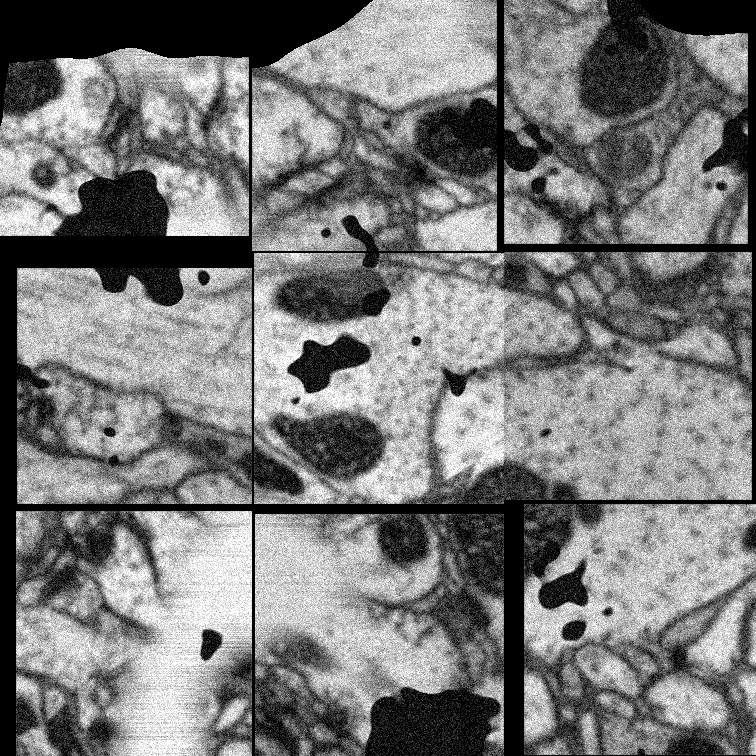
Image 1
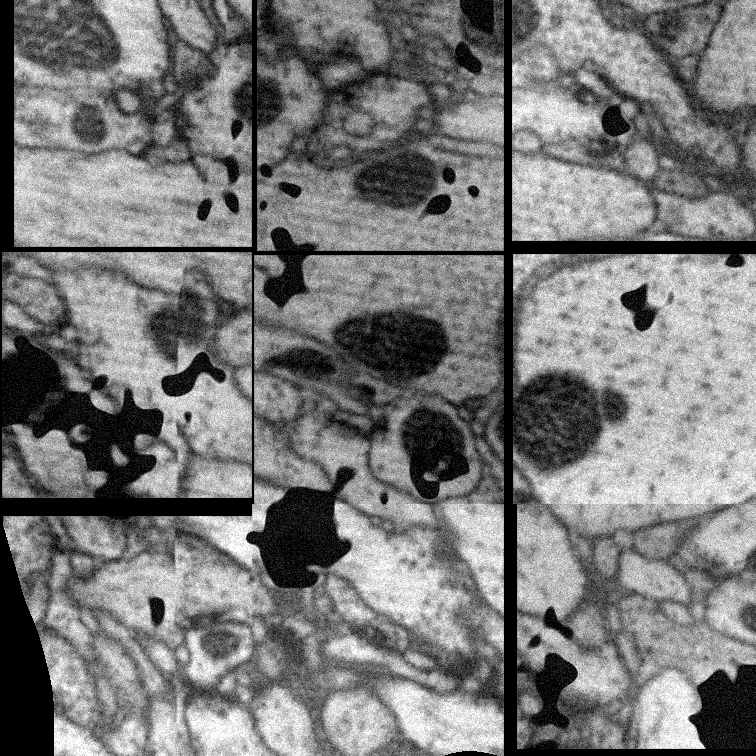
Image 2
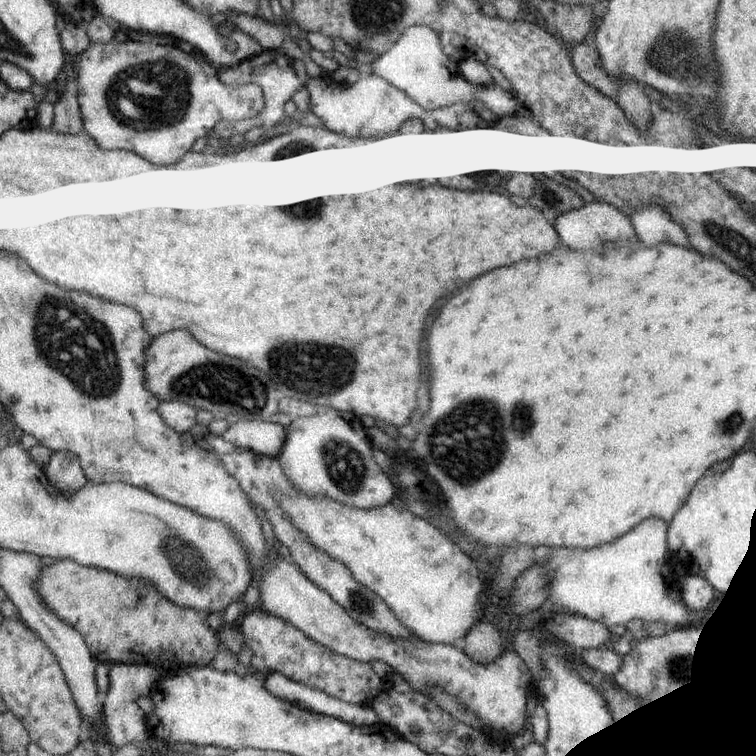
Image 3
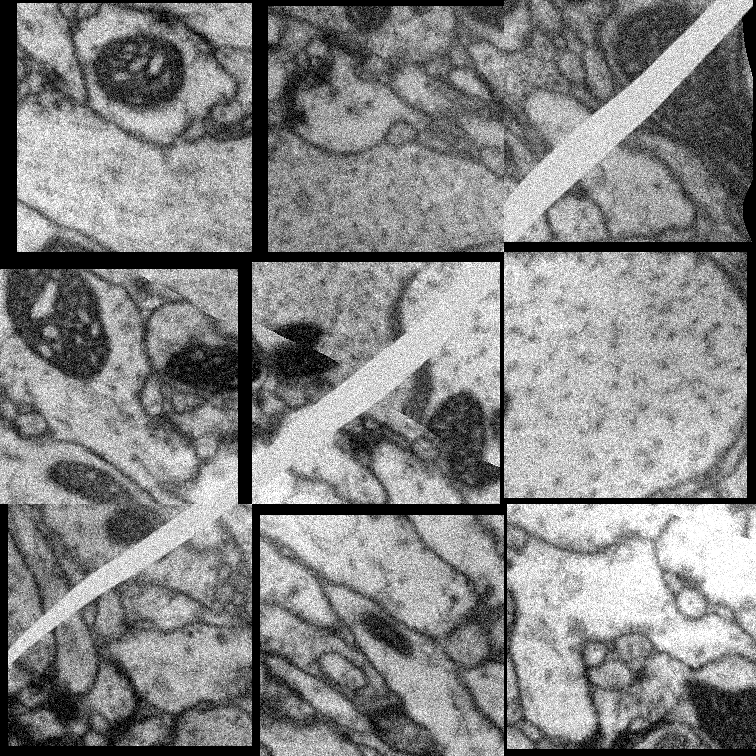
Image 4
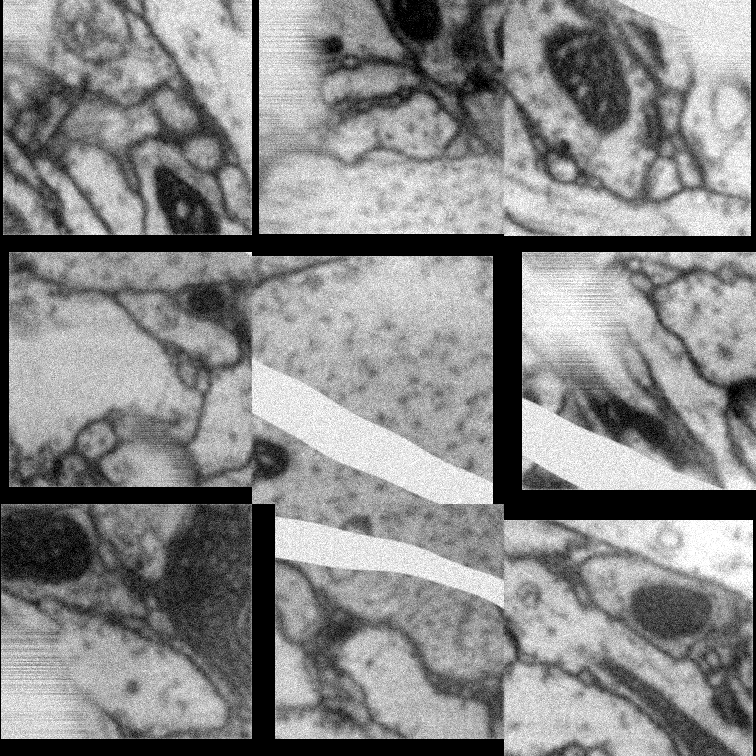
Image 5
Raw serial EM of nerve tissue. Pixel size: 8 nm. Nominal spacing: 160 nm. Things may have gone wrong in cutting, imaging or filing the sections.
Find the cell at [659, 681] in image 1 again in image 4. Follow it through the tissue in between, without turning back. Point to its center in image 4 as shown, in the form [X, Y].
[728, 703]

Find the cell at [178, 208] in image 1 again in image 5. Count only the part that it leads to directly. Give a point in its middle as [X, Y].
[737, 332]

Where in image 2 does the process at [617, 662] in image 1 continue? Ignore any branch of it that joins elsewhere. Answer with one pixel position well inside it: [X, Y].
[656, 580]

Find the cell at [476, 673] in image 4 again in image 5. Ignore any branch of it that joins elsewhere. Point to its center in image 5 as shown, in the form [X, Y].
[240, 204]

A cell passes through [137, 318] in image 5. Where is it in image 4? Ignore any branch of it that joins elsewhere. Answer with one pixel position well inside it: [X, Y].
[729, 556]

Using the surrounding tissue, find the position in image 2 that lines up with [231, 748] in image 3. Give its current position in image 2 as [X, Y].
[313, 704]

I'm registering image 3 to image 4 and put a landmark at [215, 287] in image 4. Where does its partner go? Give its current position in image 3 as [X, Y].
[261, 314]

